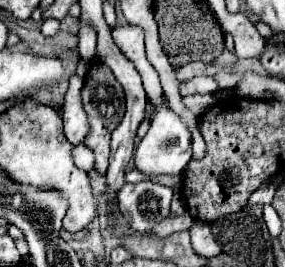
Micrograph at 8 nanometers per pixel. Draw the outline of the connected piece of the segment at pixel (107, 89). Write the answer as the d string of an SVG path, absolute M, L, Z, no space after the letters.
M93 63L89 67L89 75L87 81L81 89L83 95L83 107L89 115L89 133L85 137L85 145L89 149L95 151L95 169L99 173L107 171L107 161L109 161L109 143L111 143L111 133L113 129L121 123L123 115L125 115L125 97L123 97L123 89L117 83L117 79L113 77L113 73L103 65L103 63Z

